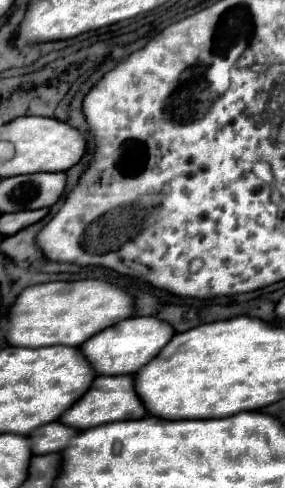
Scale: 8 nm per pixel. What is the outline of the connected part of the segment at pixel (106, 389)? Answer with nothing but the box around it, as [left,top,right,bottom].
[60,375,146,431]

